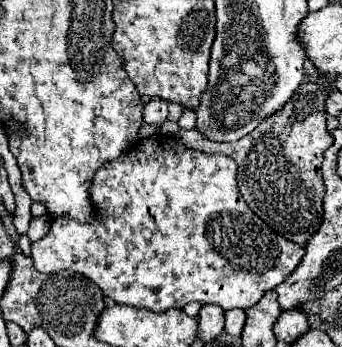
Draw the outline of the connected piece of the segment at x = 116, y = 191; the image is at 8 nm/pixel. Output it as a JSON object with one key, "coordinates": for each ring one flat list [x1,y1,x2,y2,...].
{"coordinates":[[153,135,147,139,141,139,135,147,131,147,127,153,119,155,113,161,103,163,103,167,95,173,93,177,93,185,91,185,91,199,93,205,97,207,97,211,101,213,101,219,93,225,87,223,79,223,73,221,69,217,59,217,53,219,51,223,51,231,37,243,31,245,33,249,33,261,37,271,41,273,55,273,59,269,73,269,83,273,85,277,89,277,93,283,97,283,103,293,107,297,111,297,115,303,121,305,133,305,133,307,147,307,151,311,165,311,165,309,183,309,187,303,191,301,199,301,199,303,211,303,211,305,219,305,223,309,249,309,255,303,259,303,259,299,273,291,287,275,291,275,295,271,295,267,299,265,301,257,305,255,305,249,293,241,287,241,285,237,277,235,273,229,269,229,257,215,253,215,253,211,249,209,249,205,243,201,241,193,237,191,237,163,225,155,209,155,197,149,189,149,183,143,177,143,175,137,167,137,167,135]]}

